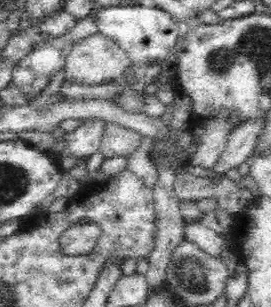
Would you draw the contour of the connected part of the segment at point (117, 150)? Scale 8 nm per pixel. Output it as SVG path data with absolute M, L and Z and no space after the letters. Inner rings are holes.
M107 121L99 149L105 158L128 156L140 147L144 141L144 136L136 130L120 125L118 122Z

